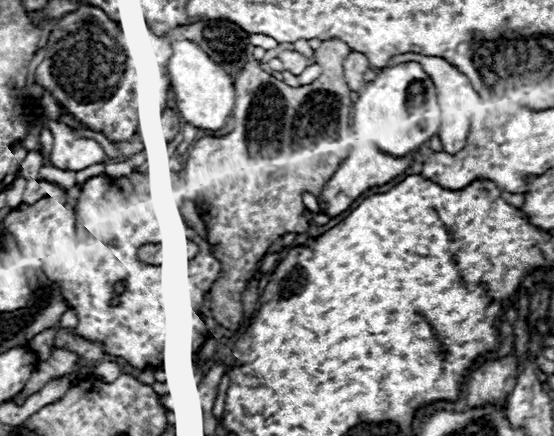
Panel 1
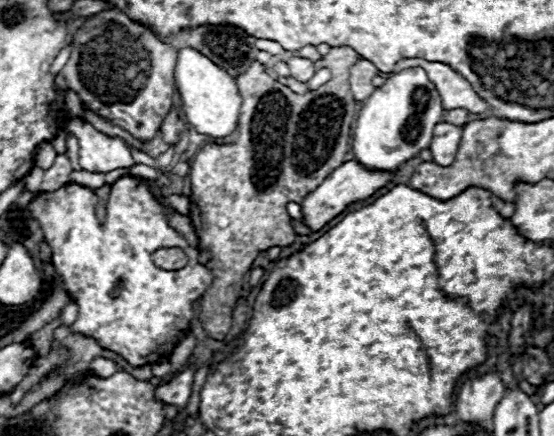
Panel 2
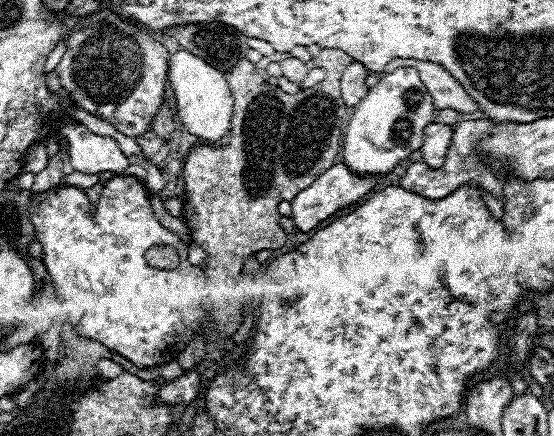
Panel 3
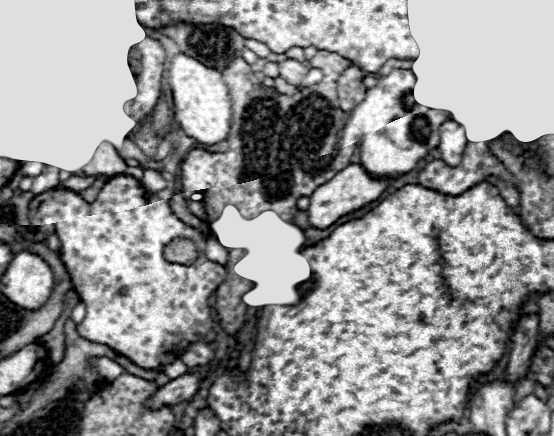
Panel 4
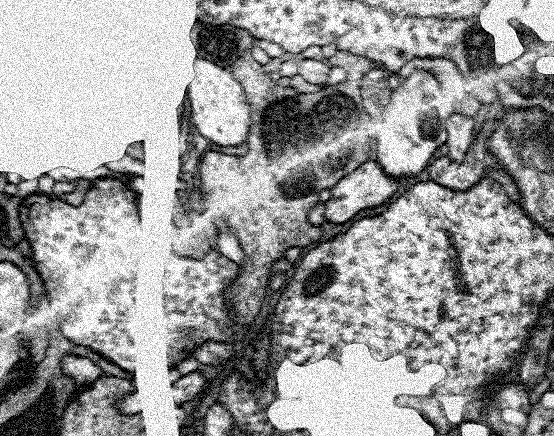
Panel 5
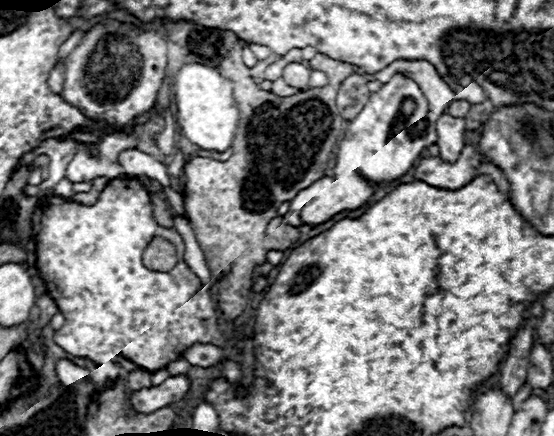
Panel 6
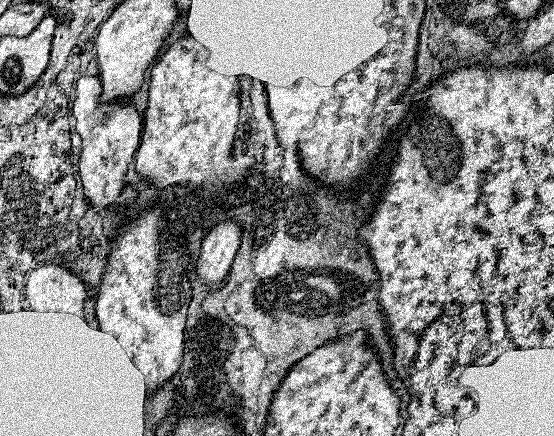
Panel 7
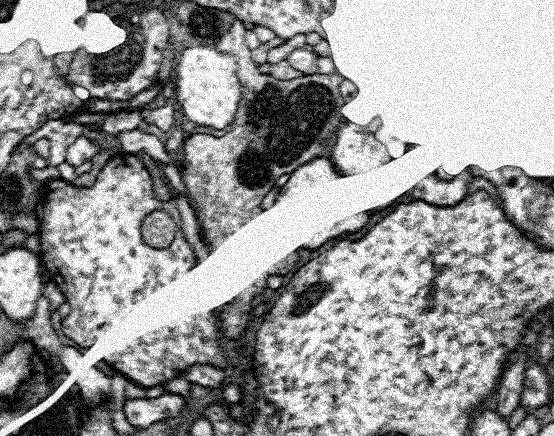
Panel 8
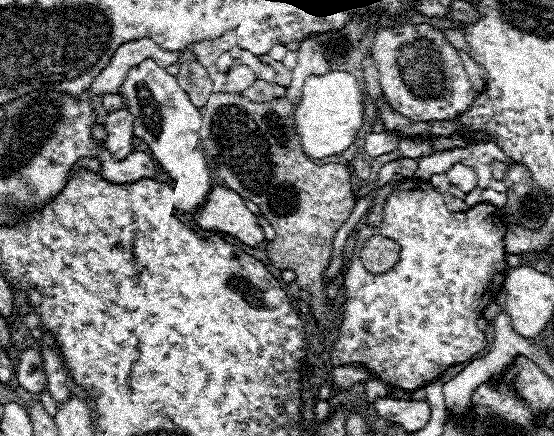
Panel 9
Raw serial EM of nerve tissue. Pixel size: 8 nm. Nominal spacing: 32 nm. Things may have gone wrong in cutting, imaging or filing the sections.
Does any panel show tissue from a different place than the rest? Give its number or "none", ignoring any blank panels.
7

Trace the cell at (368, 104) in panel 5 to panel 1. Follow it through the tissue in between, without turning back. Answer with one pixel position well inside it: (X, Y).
(356, 66)

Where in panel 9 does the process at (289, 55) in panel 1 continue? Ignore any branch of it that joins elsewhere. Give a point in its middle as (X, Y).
(239, 78)

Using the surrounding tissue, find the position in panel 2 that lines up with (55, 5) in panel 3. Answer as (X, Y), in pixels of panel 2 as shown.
(63, 4)

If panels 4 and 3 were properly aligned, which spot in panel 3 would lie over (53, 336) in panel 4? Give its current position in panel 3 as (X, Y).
(50, 337)

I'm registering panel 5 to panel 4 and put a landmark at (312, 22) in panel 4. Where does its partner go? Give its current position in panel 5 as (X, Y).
(331, 22)

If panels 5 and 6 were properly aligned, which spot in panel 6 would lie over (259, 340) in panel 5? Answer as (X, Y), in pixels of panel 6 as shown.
(244, 341)

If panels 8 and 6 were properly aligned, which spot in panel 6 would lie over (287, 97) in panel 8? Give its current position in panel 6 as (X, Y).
(285, 115)

